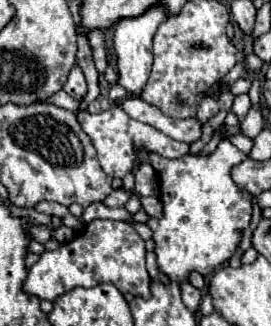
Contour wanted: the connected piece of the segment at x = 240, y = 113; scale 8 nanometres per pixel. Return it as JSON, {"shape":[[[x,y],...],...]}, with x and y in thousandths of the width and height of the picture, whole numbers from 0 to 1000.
{"shape":[[[882,288],[882,294],[867,301],[867,313],[860,313],[860,331],[852,331],[852,337],[875,350],[875,362],[882,362],[882,368],[897,368],[897,362],[911,356],[919,331],[926,331],[919,294],[911,294],[911,288]]]}

